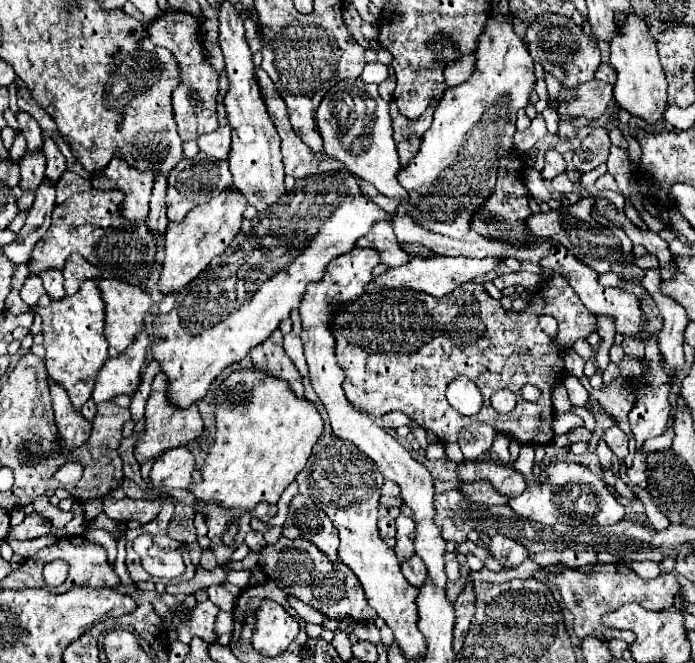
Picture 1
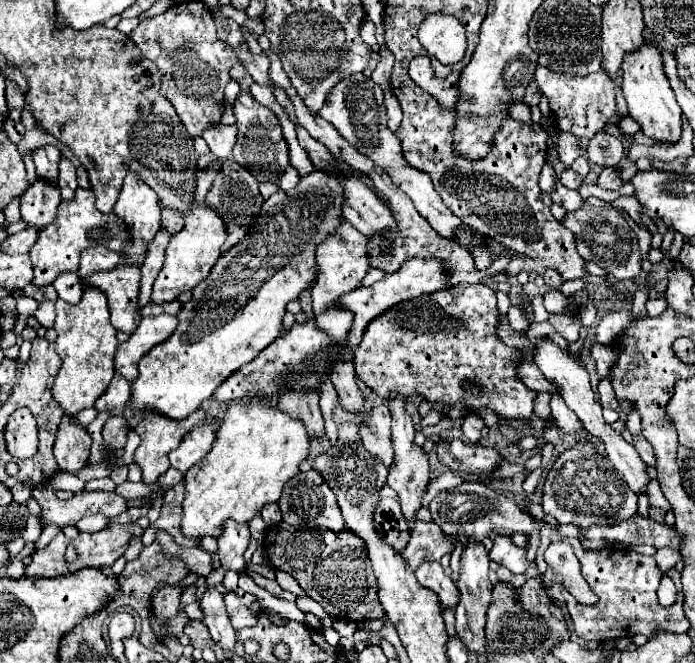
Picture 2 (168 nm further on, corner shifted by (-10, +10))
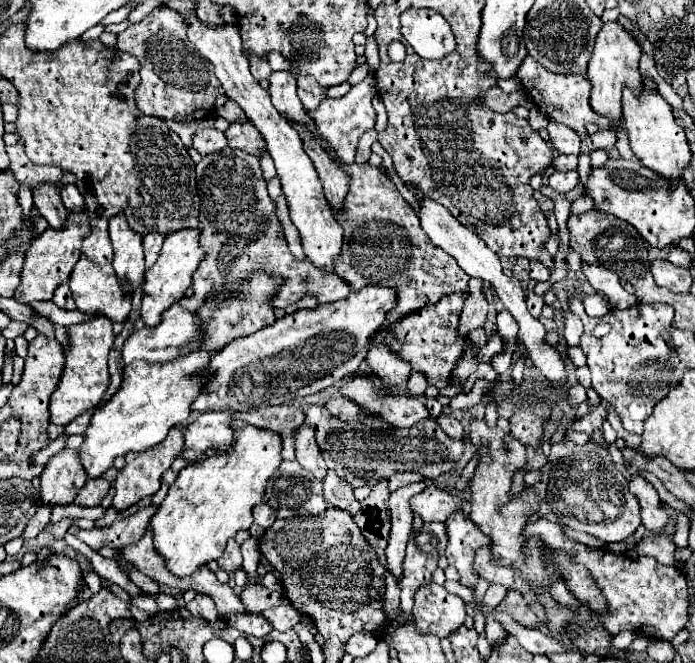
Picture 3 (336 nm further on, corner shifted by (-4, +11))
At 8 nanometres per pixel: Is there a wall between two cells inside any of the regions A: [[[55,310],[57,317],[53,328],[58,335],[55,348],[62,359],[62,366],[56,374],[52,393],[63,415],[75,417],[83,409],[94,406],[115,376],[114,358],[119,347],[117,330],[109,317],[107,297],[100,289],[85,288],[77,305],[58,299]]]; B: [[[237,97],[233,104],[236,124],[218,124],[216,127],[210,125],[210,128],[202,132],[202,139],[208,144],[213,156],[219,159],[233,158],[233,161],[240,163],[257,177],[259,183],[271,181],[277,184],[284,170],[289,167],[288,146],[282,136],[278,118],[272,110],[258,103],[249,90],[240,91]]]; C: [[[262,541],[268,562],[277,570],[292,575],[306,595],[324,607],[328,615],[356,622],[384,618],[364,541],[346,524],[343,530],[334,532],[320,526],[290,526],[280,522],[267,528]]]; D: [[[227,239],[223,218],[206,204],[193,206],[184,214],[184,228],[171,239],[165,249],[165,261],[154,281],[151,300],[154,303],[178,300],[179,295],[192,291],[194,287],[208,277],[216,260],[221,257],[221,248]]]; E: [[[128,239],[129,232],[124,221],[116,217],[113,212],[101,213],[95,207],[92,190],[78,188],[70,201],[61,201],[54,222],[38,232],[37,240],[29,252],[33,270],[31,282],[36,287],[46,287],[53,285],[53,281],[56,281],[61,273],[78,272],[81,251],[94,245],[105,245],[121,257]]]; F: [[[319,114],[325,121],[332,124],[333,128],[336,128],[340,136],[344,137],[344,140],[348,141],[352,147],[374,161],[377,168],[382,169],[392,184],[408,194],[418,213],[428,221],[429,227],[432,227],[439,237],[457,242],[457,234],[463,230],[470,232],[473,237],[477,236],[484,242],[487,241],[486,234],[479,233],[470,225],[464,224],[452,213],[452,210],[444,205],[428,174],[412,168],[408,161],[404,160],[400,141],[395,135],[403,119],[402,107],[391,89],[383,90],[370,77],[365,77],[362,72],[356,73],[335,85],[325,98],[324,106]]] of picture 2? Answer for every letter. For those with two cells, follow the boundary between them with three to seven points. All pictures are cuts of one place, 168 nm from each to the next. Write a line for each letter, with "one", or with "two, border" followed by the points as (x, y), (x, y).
A: one
B: two, border (235, 124), (236, 137), (231, 148), (231, 157)
C: one
D: one
E: one
F: two, border (383, 90), (383, 105), (386, 111), (385, 123), (394, 132)

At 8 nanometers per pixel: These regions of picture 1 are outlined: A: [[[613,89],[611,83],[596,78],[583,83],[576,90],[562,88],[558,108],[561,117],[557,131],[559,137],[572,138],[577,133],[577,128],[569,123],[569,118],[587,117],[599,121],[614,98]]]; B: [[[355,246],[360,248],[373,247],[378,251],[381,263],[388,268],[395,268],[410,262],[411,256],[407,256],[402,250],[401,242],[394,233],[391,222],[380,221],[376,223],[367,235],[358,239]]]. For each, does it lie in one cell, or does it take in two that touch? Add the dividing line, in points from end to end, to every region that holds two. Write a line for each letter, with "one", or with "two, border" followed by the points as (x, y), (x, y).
A: one
B: one

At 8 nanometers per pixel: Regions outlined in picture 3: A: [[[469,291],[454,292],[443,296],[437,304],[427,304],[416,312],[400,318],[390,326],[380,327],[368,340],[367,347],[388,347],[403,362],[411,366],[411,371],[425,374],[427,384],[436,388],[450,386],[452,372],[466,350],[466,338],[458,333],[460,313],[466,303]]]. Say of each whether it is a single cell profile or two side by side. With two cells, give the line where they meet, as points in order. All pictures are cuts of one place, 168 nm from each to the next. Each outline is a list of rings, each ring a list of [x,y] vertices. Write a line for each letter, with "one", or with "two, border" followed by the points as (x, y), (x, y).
A: one

